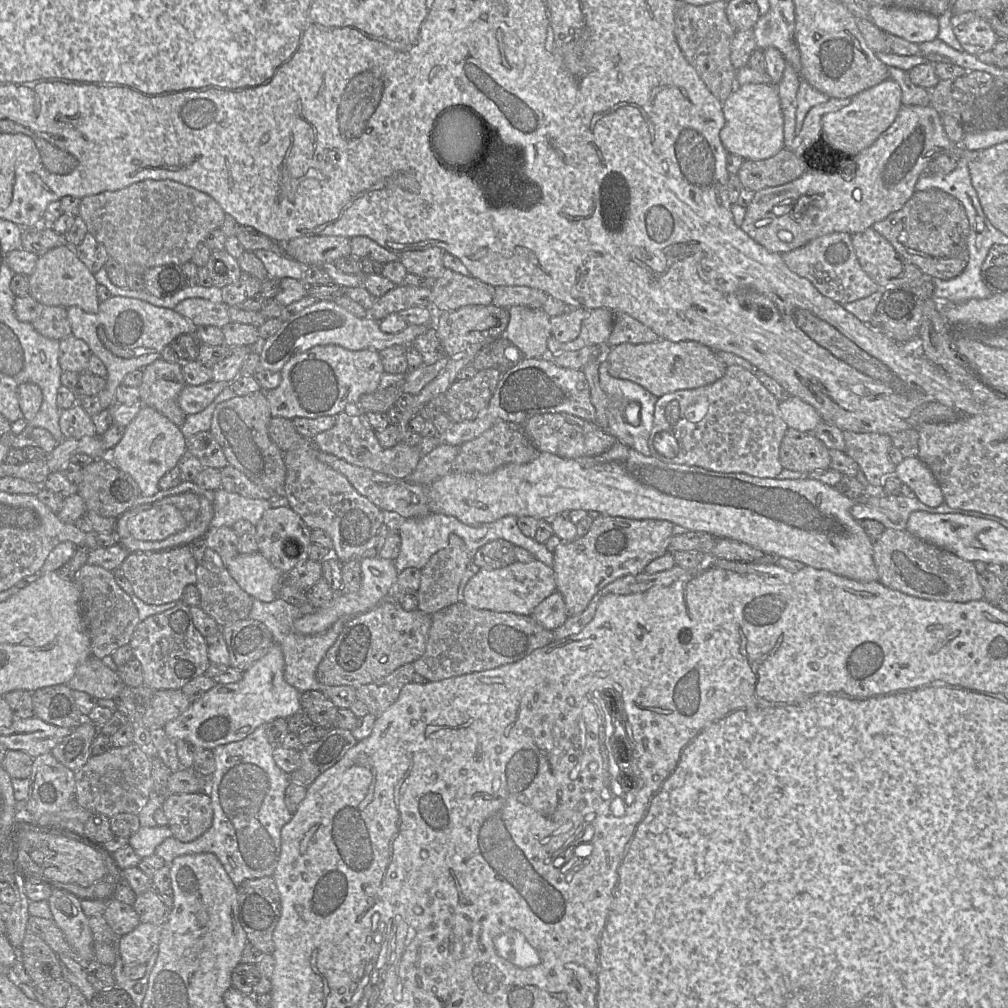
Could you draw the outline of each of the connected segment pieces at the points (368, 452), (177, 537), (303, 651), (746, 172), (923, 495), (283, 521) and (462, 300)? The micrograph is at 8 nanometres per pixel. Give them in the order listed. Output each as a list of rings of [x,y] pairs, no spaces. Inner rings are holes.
[[[344,412],[339,413],[336,415],[334,426],[314,436],[312,442],[318,450],[333,454],[352,465],[369,468],[399,479],[406,479],[422,457],[417,447],[411,447],[403,442],[391,448],[383,448],[376,437],[376,431],[364,414],[349,416]]]
[[[182,481],[176,487],[167,490],[159,490],[156,494],[152,496],[140,495],[135,500],[134,506],[154,502],[159,499],[164,499],[167,496],[185,492],[195,493],[199,496],[200,498],[199,515],[194,521],[188,523],[187,527],[181,532],[173,534],[155,544],[161,544],[162,546],[184,545],[191,543],[197,539],[200,539],[206,536],[206,534],[208,533],[210,529],[210,522],[214,515],[214,508],[213,508],[214,491],[203,489],[199,487],[194,481]]]
[[[276,598],[271,602],[253,600],[249,619],[262,622],[269,629],[275,643],[279,644],[284,656],[284,679],[301,693],[309,690],[324,690],[325,686],[317,681],[315,672],[327,650],[334,644],[348,618],[339,618],[326,631],[315,635],[303,635],[295,631],[293,624],[296,619],[315,608],[297,607],[283,599]]]
[[[783,148],[764,160],[744,160],[737,176],[745,189],[756,192],[791,182],[806,170],[807,165],[800,156]]]
[[[917,456],[907,457],[896,466],[895,474],[907,484],[917,498],[927,506],[937,507],[944,502],[943,492],[928,466]]]
[[[289,506],[267,509],[254,527],[258,552],[284,574],[308,559],[312,530]],[[287,542],[300,546],[299,556],[285,554]]]
[[[445,269],[432,287],[434,314],[453,311],[467,305],[492,304],[495,288],[472,276]]]

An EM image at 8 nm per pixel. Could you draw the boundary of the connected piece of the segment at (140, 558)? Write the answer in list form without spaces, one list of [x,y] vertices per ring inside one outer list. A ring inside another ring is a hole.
[[[190,547],[161,554],[128,554],[120,568],[140,600],[147,604],[161,605],[181,600],[184,588],[191,584],[195,585],[197,566],[198,562],[193,557]]]

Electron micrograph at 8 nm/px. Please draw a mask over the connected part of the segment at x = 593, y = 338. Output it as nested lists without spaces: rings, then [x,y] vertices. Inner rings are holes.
[[[606,308],[590,311],[581,324],[578,337],[567,343],[560,343],[560,352],[576,351],[588,345],[604,346],[611,334],[614,312]]]

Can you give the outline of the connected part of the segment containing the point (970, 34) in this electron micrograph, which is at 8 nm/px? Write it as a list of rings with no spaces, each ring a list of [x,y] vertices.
[[[973,12],[952,15],[951,26],[965,52],[975,56],[991,51],[998,40],[988,20]]]

